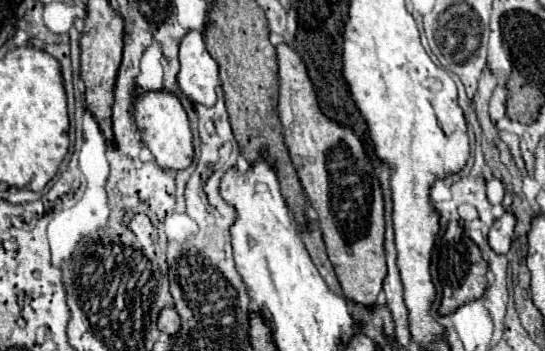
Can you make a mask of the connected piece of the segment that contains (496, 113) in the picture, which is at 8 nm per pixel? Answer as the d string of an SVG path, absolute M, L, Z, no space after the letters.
M494 88L492 98L490 98L488 114L490 114L492 122L498 122L500 118L506 116L506 90L504 88Z

